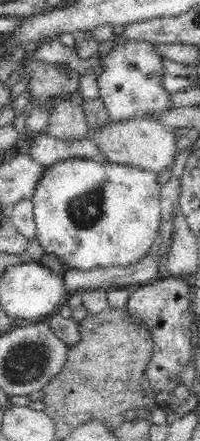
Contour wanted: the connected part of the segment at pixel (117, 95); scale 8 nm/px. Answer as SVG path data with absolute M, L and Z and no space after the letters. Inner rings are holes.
M119 41L106 55L101 56L102 65L99 69L98 87L100 98L103 100L109 118L113 121L137 119L141 117L155 117L157 114L174 107L170 93L161 85L161 75L165 74L163 60L156 50L156 44L149 41Z

